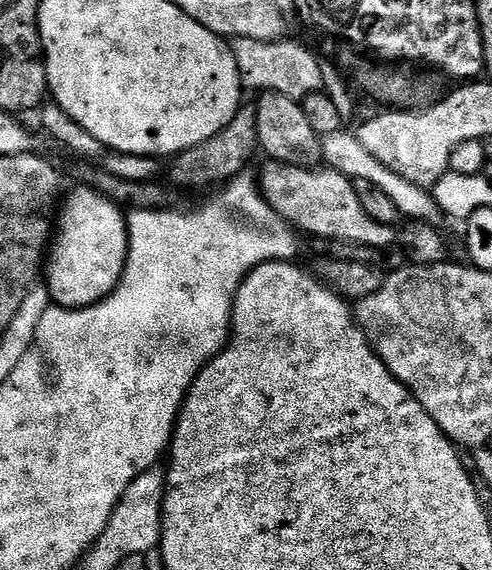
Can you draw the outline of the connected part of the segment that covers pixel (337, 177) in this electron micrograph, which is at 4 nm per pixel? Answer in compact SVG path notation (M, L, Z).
M266 161L257 181L262 196L299 232L307 231L310 235L319 235L329 241L349 240L351 243L383 249L389 248L393 239L395 242L395 228L372 221L372 217L364 213L364 205L360 205L360 197L356 197L356 189L350 178L329 165L297 167L294 163Z

